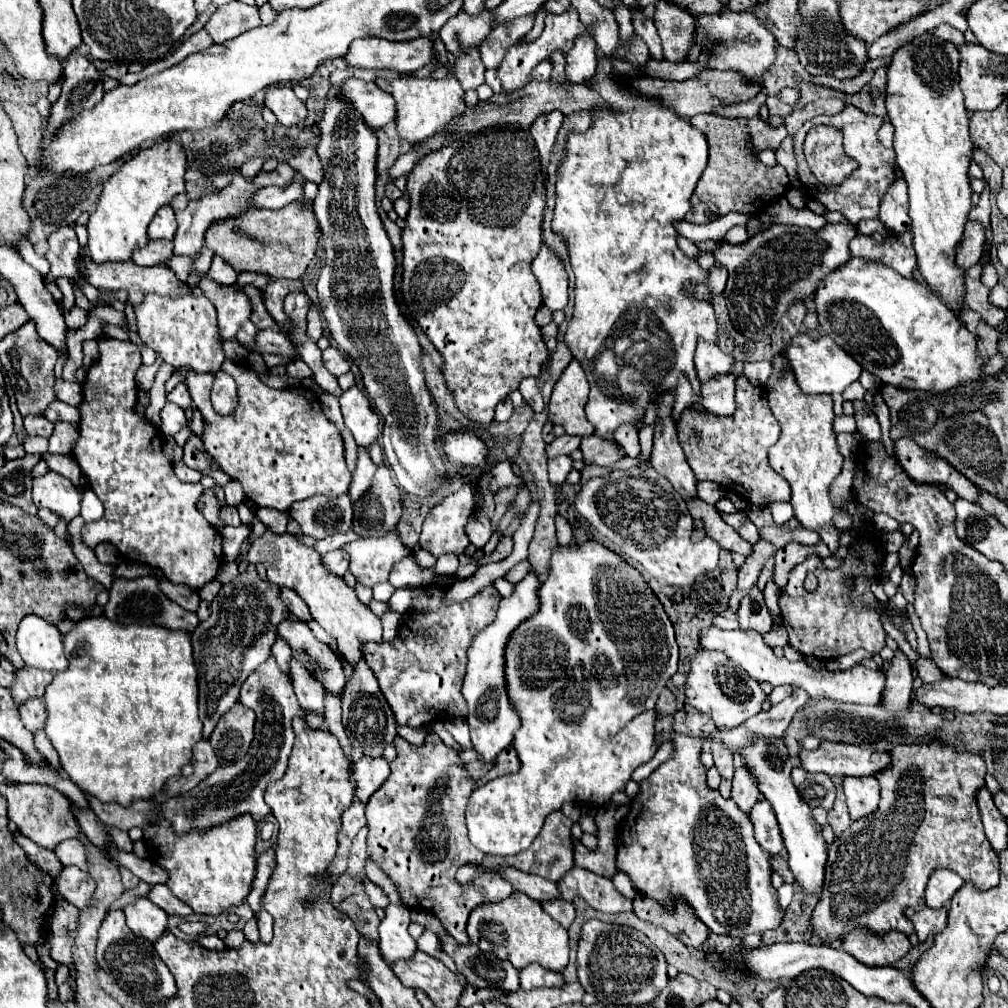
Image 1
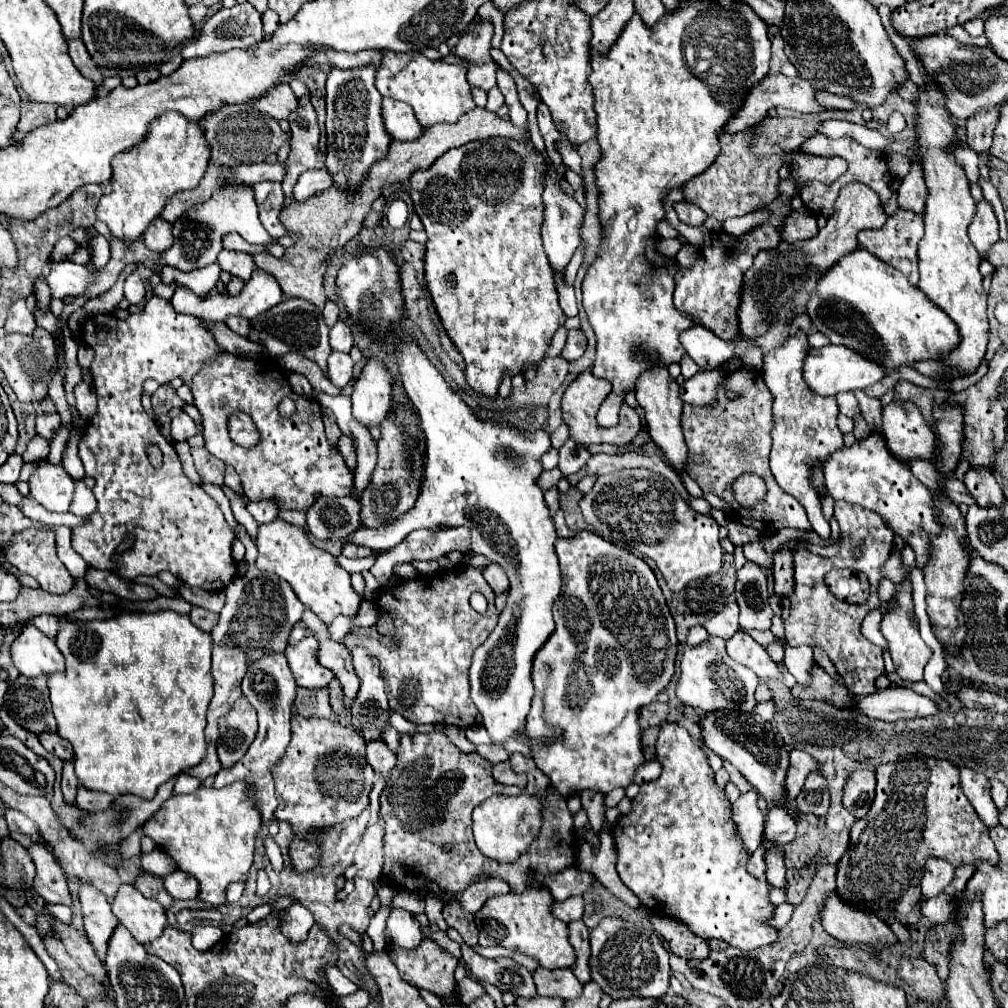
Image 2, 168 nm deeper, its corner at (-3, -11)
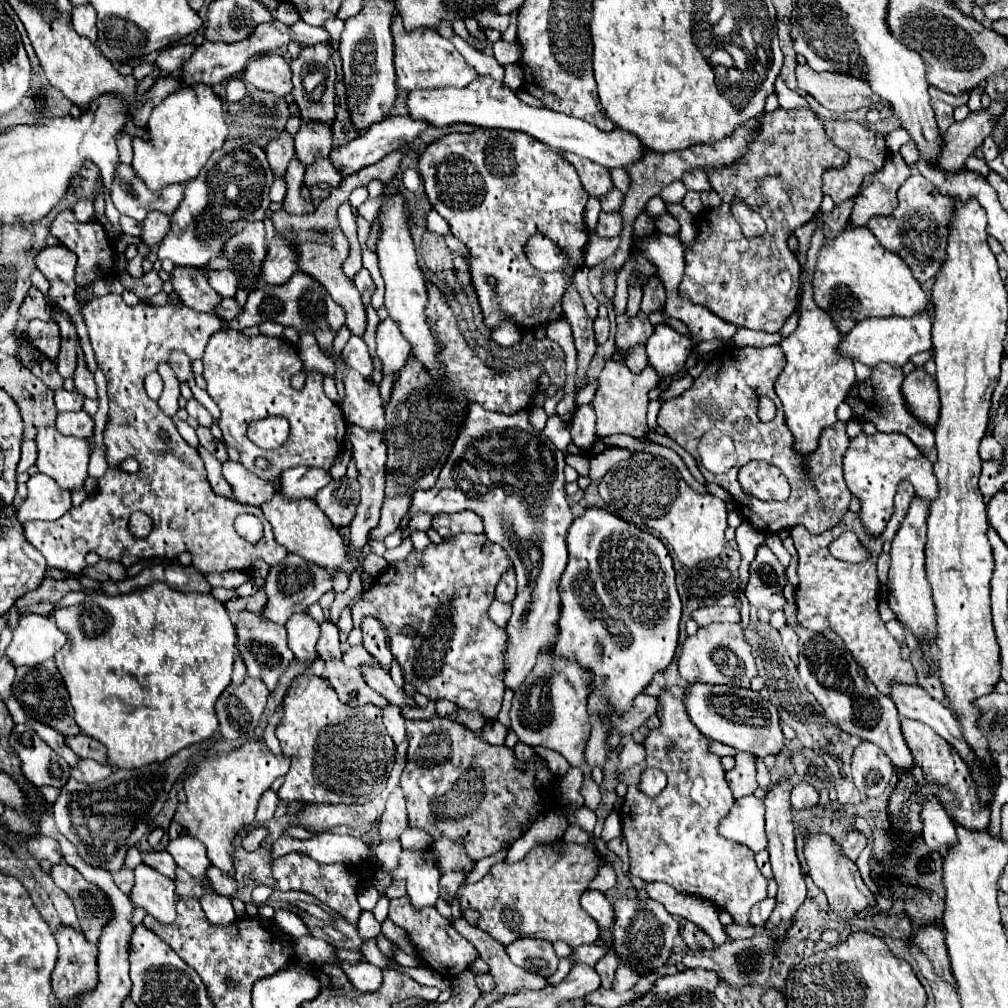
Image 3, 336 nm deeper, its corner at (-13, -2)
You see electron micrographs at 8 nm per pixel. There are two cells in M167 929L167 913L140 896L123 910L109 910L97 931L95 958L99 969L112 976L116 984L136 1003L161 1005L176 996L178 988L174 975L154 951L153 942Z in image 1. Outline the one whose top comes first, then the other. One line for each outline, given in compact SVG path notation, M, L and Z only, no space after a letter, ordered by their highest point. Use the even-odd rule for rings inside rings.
M140 896L128 903L123 912L130 931L151 943L157 942L167 929L167 913L148 900L148 897Z
M109 910L97 931L95 958L99 969L112 976L116 984L136 1003L161 1005L176 996L178 988L174 975L154 951L153 943L136 936L126 923L123 910Z

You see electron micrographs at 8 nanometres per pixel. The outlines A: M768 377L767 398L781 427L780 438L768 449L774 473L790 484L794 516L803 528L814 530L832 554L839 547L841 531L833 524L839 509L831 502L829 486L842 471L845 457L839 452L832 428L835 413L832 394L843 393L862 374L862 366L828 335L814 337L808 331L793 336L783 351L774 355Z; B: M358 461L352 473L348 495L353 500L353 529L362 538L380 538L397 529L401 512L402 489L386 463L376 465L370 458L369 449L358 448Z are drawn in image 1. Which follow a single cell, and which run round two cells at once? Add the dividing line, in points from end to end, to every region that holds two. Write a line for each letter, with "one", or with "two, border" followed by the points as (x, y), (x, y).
A: two, border (784, 351), (784, 355), (793, 371), (795, 381), (804, 393), (828, 393), (830, 395)
B: two, border (377, 465), (369, 488), (353, 503)

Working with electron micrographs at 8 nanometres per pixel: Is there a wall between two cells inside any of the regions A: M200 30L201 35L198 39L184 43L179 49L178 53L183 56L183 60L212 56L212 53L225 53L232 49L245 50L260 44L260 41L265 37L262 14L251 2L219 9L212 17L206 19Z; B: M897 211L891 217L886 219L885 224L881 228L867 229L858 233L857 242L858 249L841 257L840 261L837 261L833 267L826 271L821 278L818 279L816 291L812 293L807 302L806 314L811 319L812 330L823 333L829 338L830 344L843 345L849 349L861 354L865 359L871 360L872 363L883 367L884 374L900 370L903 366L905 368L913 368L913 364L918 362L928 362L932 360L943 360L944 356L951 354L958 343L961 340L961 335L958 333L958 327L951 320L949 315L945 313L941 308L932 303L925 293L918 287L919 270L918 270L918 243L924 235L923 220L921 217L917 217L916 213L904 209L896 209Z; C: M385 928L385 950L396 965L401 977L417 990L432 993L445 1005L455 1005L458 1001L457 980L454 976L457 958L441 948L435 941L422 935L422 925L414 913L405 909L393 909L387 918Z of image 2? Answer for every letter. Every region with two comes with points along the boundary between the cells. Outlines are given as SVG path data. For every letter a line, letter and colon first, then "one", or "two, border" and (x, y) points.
A: one
B: two, border (858, 246), (861, 246), (896, 268), (913, 285), (917, 286)
C: two, border (425, 937), (417, 946), (410, 950), (399, 947), (393, 947), (388, 950)

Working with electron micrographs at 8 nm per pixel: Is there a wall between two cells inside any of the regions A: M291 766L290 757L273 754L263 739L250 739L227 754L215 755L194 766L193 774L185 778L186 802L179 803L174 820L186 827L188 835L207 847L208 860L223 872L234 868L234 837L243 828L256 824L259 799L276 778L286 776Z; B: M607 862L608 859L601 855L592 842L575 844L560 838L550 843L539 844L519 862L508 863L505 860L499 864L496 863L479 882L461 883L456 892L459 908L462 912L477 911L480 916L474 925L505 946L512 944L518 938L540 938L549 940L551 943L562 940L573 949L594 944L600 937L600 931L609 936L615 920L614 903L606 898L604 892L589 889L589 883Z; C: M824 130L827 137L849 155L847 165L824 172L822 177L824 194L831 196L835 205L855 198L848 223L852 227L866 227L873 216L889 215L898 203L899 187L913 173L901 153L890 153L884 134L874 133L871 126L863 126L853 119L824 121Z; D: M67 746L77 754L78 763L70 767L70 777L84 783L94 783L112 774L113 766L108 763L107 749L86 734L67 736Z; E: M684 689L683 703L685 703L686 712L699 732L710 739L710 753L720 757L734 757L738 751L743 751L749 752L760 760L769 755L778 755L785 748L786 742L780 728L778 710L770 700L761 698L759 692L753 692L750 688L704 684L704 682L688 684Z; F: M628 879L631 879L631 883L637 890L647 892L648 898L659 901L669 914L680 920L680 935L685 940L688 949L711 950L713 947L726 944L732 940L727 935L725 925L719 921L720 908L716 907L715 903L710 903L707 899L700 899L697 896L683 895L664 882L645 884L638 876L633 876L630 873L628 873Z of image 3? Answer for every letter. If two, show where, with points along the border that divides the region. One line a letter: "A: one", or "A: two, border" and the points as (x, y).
A: one
B: two, border (588, 888), (581, 895), (579, 902), (583, 910), (595, 920), (600, 930)
C: two, border (890, 153), (877, 171), (869, 173), (862, 180), (854, 197)
D: two, border (78, 757), (94, 759), (99, 763), (108, 764)
E: two, border (710, 741), (720, 741), (738, 750)
F: two, border (680, 920), (683, 918), (698, 925), (710, 937), (714, 946)

